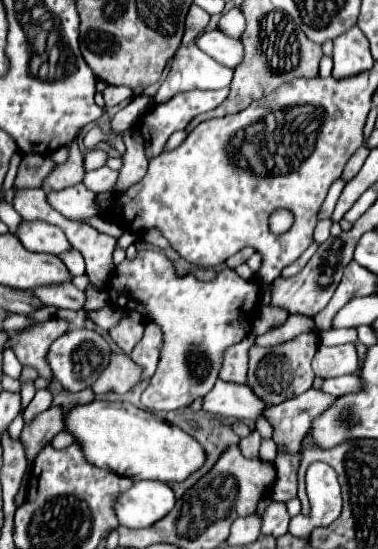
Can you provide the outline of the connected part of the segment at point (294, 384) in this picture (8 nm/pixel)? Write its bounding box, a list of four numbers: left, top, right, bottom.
[247,331,319,405]

